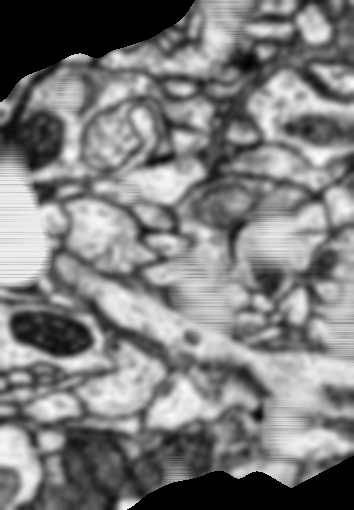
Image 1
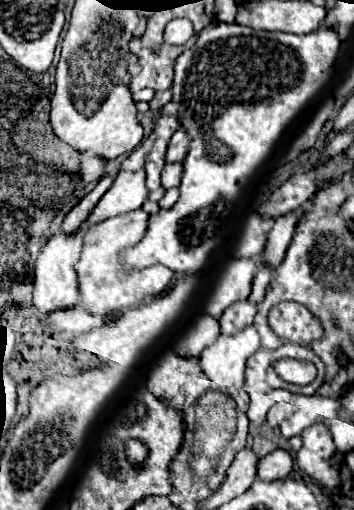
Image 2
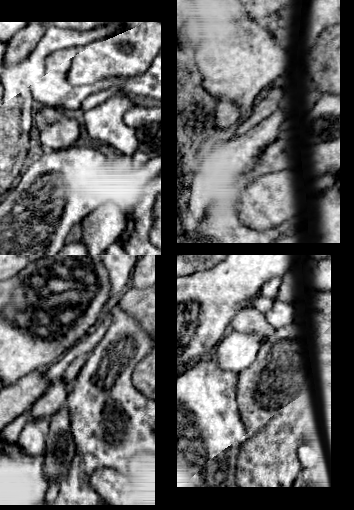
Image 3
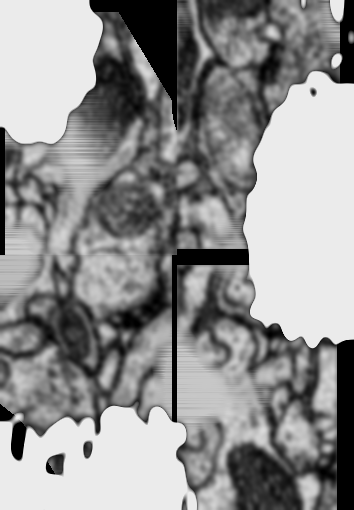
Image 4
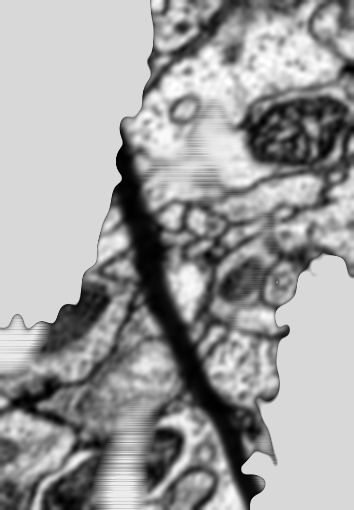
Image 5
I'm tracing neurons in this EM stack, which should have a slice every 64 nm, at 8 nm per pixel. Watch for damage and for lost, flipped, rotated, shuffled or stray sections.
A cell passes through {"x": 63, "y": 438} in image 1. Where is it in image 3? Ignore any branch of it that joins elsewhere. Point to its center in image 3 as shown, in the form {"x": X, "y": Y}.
{"x": 226, "y": 115}

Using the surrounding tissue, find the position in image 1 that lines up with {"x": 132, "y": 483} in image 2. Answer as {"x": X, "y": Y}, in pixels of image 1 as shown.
{"x": 329, "y": 240}

